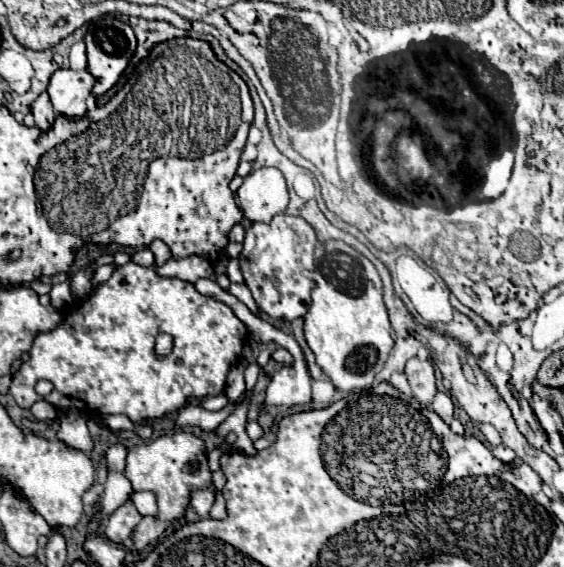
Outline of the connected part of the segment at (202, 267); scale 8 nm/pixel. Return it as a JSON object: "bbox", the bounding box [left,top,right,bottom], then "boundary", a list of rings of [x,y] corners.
{"bbox":[157,256,213,282],"boundary":[[[189,256],[183,260],[169,260],[161,268],[157,268],[159,276],[177,276],[187,282],[195,282],[199,278],[209,278],[213,274],[213,264],[201,256]]]}

